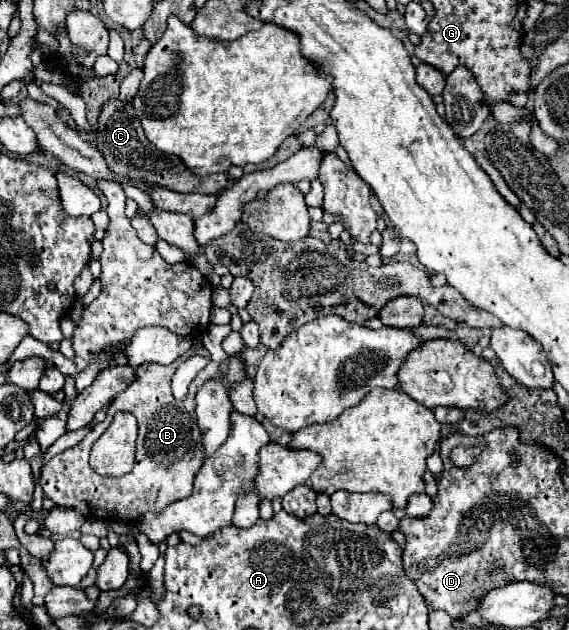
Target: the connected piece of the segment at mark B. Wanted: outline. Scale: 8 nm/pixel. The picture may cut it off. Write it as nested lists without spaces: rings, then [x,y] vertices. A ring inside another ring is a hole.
[[[191,348],[181,358],[177,358],[177,362],[169,366],[157,366],[155,362],[139,366],[137,380],[133,382],[133,386],[125,388],[121,394],[117,394],[117,398],[113,398],[105,420],[95,424],[95,428],[87,434],[87,438],[83,438],[77,446],[53,456],[43,466],[41,488],[45,490],[45,496],[53,500],[55,506],[73,508],[81,512],[85,518],[93,520],[133,522],[145,512],[161,512],[171,502],[177,502],[191,494],[193,478],[203,464],[201,432],[195,416],[195,394],[201,384],[225,374],[225,370],[217,362],[209,360],[209,364],[191,382],[187,398],[183,402],[177,402],[171,394],[171,378],[177,366],[187,358],[195,356],[197,350],[201,356],[209,358],[209,352],[205,348]],[[117,410],[131,412],[137,418],[139,436],[137,436],[137,458],[133,470],[125,476],[113,478],[93,472],[93,468],[89,466],[89,452],[97,440],[97,434],[103,434],[107,430]]]

